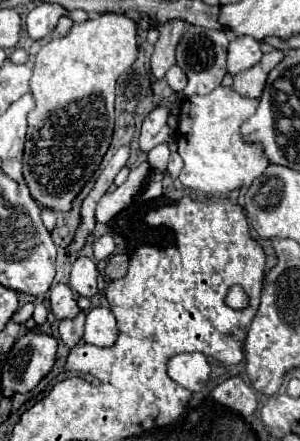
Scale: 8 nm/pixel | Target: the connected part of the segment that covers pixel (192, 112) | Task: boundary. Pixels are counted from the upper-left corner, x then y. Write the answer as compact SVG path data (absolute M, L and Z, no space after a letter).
M217 87L209 95L187 97L179 111L179 125L175 141L179 145L179 155L185 165L179 175L179 181L207 195L231 193L233 189L249 187L255 177L259 177L269 159L261 143L245 141L239 133L239 127L257 111L259 99L241 97L231 87Z

